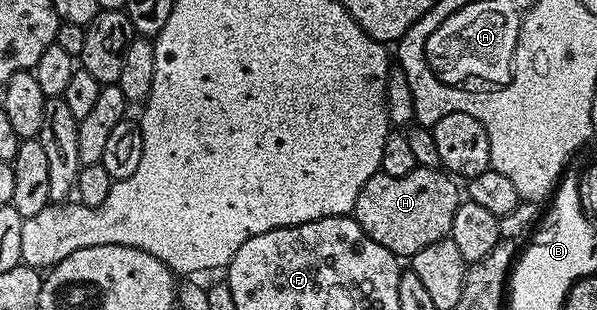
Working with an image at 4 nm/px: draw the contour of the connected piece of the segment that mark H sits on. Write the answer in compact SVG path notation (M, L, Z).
M419 167L399 177L379 171L364 183L364 191L360 191L356 199L352 216L367 235L380 243L380 247L399 258L409 259L416 251L424 251L428 243L449 237L459 204L459 182L441 168Z

